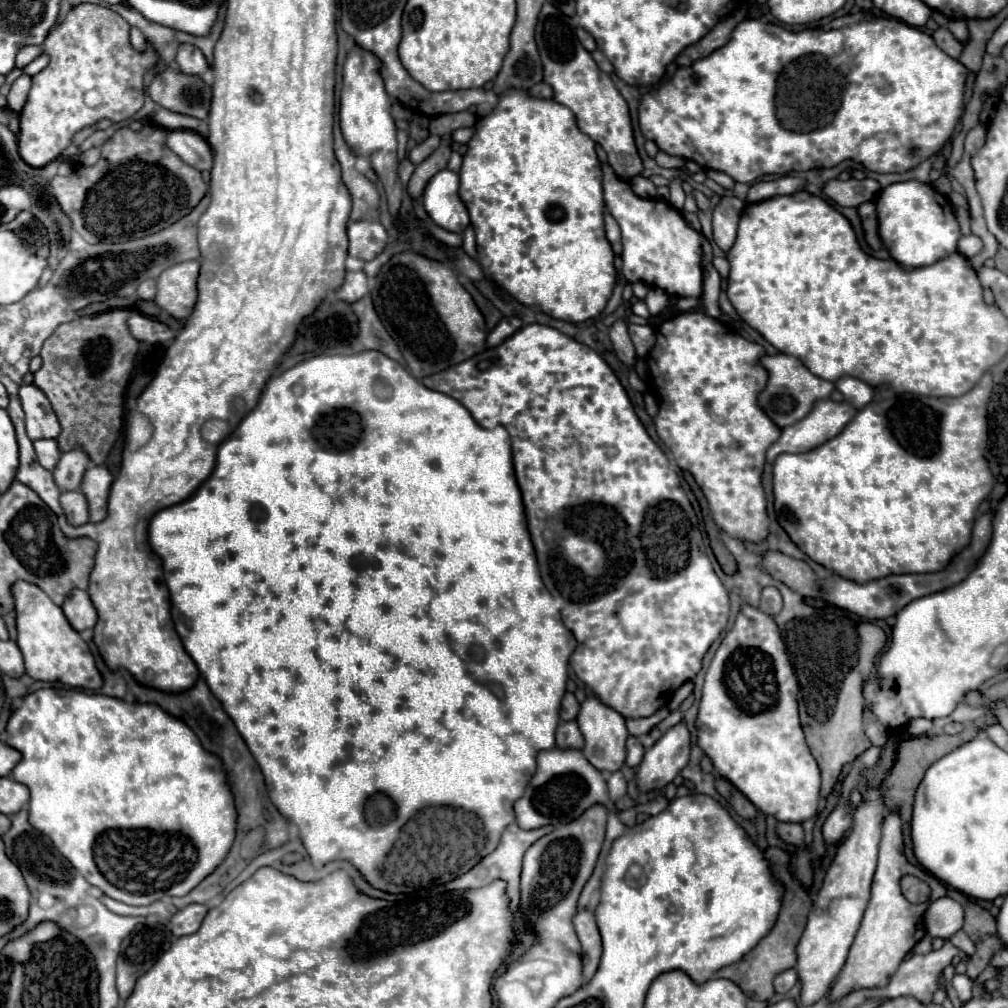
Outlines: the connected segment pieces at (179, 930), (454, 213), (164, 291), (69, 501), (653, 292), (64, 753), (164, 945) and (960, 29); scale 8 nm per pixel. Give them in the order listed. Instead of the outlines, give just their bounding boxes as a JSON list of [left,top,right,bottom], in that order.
[[169,904,207,936],[421,170,469,234],[155,260,199,318],[61,490,89,526],[645,288,669,316],[7,688,237,906],[117,924,171,1002],[949,20,969,42]]

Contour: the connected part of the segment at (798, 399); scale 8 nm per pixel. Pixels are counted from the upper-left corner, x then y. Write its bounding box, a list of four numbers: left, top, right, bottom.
[759,354,835,428]

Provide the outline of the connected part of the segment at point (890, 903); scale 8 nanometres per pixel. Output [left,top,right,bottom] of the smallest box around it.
[831,812,945,998]

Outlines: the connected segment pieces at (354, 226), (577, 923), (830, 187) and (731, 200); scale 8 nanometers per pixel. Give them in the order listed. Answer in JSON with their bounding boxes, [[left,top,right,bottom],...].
[[347,222,389,260],[573,910,601,982],[823,178,881,208],[713,196,745,250]]

